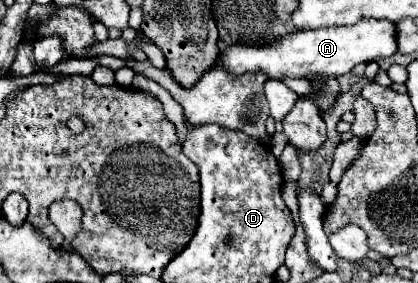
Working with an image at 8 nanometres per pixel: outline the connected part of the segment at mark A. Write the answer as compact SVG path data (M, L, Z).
M359 20L353 26L331 26L331 28L315 28L301 30L285 36L267 46L225 46L223 54L219 54L215 64L223 64L233 74L257 72L263 70L275 80L283 80L285 76L303 78L309 74L329 74L341 76L353 70L353 66L361 62L373 62L377 58L389 58L397 52L395 40L395 22L391 20Z

